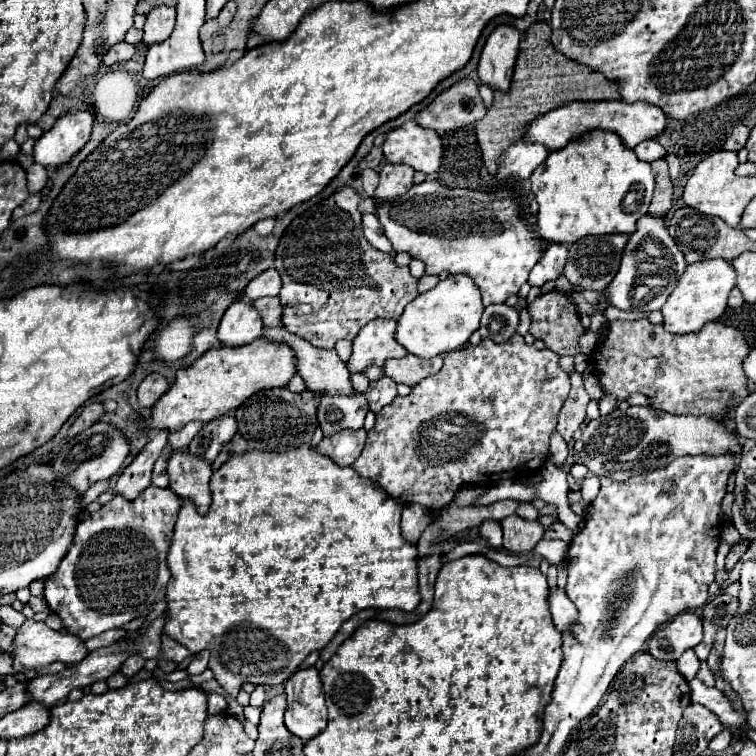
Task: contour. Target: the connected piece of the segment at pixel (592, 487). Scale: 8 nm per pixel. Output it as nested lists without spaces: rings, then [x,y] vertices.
[[[586,477],[586,479],[582,481],[582,485],[580,485],[582,499],[584,499],[586,503],[592,503],[592,501],[596,499],[596,495],[598,495],[598,489],[600,489],[598,477]]]

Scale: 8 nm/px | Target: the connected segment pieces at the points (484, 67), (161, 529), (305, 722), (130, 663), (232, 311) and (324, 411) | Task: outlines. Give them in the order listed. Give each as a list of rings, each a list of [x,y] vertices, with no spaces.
[[[498,25],[488,35],[478,61],[478,75],[482,83],[490,85],[492,89],[508,89],[518,55],[518,43],[520,31],[512,25]]]
[[[150,485],[134,501],[128,501],[126,497],[116,493],[112,501],[102,505],[102,509],[88,515],[76,525],[68,553],[62,557],[58,571],[46,579],[44,587],[44,599],[48,601],[48,607],[62,619],[69,633],[85,641],[102,631],[122,627],[132,619],[148,615],[154,603],[164,597],[166,583],[170,579],[166,567],[166,551],[180,503],[182,499],[174,491]]]
[[[316,667],[298,669],[286,681],[286,695],[288,709],[284,715],[284,725],[292,735],[308,741],[324,731],[328,713]]]
[[[130,653],[124,661],[124,665],[120,667],[120,673],[126,675],[126,677],[132,677],[134,673],[138,673],[142,667],[144,667],[144,657],[142,655],[136,655],[136,653]]]
[[[234,301],[218,325],[218,341],[228,347],[248,345],[262,335],[262,327],[262,319],[252,303]]]
[[[364,393],[354,395],[324,395],[318,407],[318,423],[324,435],[332,435],[342,429],[360,429],[368,413]]]

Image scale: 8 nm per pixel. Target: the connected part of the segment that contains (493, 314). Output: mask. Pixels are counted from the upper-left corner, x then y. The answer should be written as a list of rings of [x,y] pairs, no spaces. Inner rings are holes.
[[[506,303],[488,305],[482,313],[480,321],[480,335],[484,339],[492,339],[496,343],[506,343],[518,329],[520,315],[514,307],[508,307]]]

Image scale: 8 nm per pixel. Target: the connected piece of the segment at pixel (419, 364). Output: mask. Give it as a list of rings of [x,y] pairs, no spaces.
[[[408,355],[404,359],[388,359],[382,369],[384,369],[384,375],[394,379],[396,383],[414,387],[422,379],[426,379],[442,369],[442,357],[422,359],[416,355]]]

